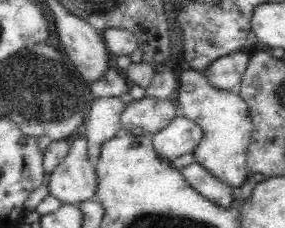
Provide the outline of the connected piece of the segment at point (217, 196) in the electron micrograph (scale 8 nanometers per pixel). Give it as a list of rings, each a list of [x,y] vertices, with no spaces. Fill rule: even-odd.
[[[194,162],[184,166],[180,170],[185,182],[198,193],[204,195],[209,201],[218,206],[228,208],[234,204],[235,197],[238,196],[234,189],[224,182],[221,182],[211,172],[208,172],[204,166]]]

